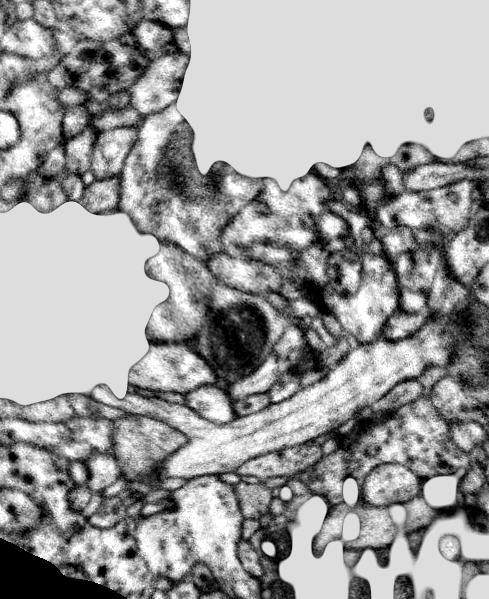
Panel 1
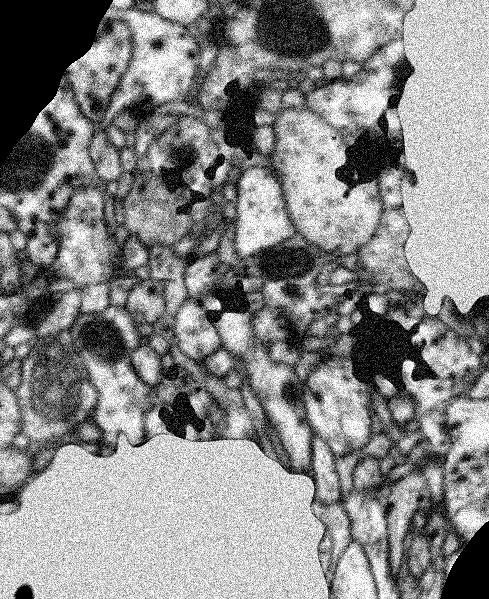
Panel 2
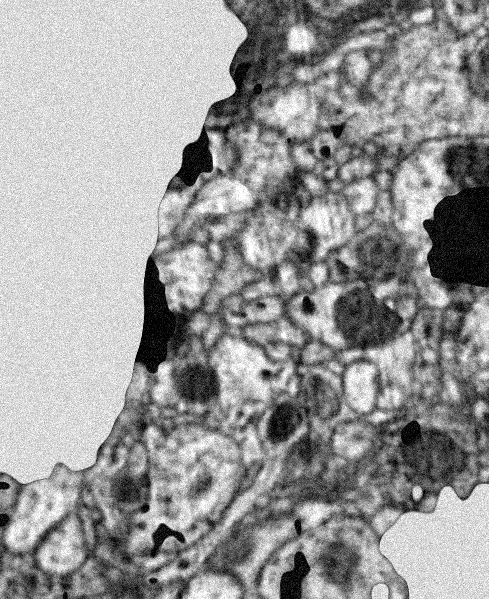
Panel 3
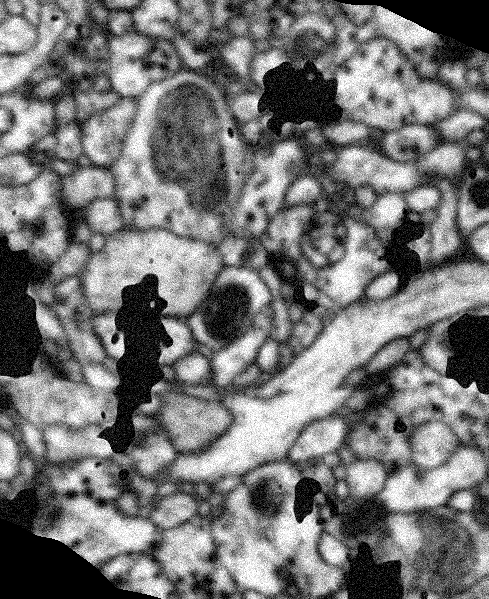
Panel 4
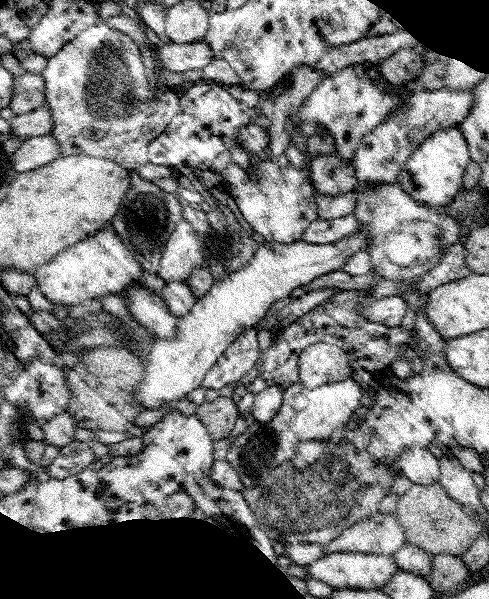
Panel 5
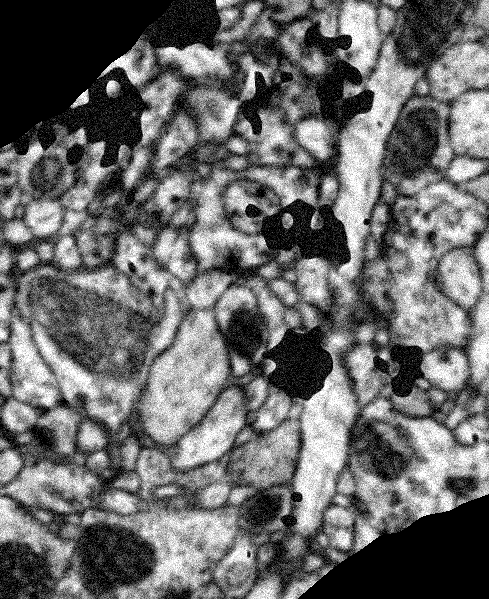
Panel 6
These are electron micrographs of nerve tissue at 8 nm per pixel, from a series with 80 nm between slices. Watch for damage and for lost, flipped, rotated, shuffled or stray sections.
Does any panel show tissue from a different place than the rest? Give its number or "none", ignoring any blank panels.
3

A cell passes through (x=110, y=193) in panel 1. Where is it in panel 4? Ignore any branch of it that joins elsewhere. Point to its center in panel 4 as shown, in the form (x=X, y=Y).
(x=87, y=183)

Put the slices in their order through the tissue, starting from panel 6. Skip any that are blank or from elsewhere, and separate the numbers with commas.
6, 4, 1, 5, 2

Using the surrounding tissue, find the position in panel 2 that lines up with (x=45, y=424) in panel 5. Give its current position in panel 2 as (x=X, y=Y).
(x=144, y=134)

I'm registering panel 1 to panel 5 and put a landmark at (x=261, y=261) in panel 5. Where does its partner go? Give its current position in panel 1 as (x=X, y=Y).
(x=351, y=365)

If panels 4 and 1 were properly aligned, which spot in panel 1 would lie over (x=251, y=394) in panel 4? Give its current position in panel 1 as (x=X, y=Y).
(x=210, y=420)

